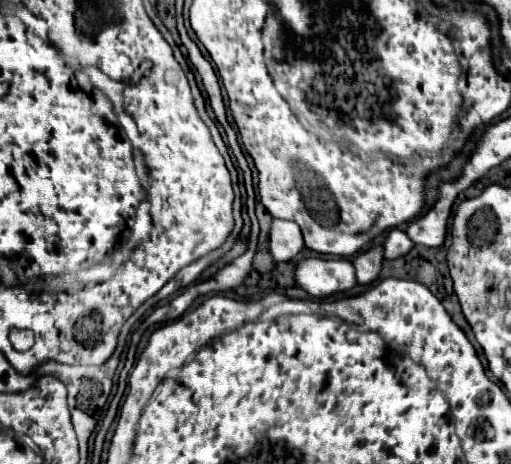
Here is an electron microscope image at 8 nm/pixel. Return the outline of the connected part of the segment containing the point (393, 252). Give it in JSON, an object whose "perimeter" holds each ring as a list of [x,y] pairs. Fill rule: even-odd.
{"perimeter":[[[393,229],[389,231],[383,247],[385,247],[385,259],[397,259],[397,257],[407,255],[415,247],[415,243],[407,237],[405,231]]]}

